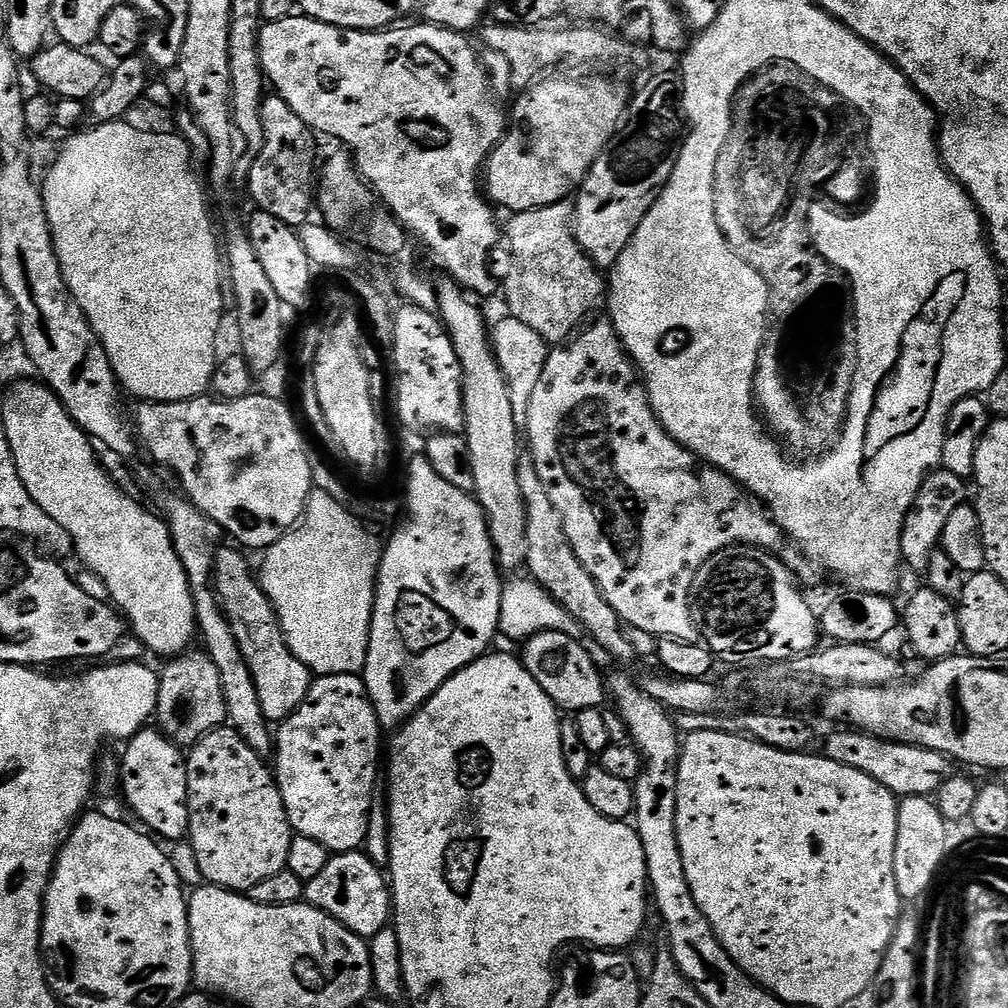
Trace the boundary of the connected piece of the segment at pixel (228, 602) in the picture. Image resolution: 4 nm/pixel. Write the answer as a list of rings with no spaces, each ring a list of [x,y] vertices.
[[[239,547],[224,548],[215,553],[214,587],[216,599],[224,617],[238,638],[242,658],[250,666],[254,686],[258,690],[258,702],[262,702],[262,714],[270,722],[282,722],[298,706],[304,704],[310,690],[314,673],[290,650],[284,637],[284,631],[268,596],[260,589],[259,579],[254,575],[254,568],[248,565],[245,553]]]

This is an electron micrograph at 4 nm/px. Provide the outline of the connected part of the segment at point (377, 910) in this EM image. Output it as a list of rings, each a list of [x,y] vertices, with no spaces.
[[[363,851],[337,852],[329,855],[325,868],[316,877],[304,885],[304,900],[326,915],[332,916],[339,924],[346,926],[356,936],[371,938],[382,929],[389,927],[392,916],[392,892],[384,881],[381,865],[375,864]]]

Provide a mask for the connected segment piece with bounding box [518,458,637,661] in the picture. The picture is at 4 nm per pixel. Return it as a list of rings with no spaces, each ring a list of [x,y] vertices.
[[[521,459],[518,466],[518,490],[522,490],[522,498],[526,506],[526,572],[529,577],[541,585],[564,607],[581,625],[590,638],[608,656],[616,660],[637,659],[637,654],[630,646],[625,625],[620,616],[606,602],[598,582],[582,566],[580,559],[574,554],[570,542],[566,538],[562,514],[550,502],[550,494],[546,494],[546,486],[538,478],[538,470],[532,465],[531,459]]]

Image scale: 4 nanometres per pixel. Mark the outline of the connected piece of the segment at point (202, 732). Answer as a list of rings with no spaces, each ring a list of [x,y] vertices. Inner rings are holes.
[[[189,650],[165,664],[168,665],[158,672],[160,685],[154,720],[173,744],[182,750],[190,750],[215,728],[225,727],[228,711],[226,698],[222,694],[222,678],[218,678],[218,666],[214,666],[203,650]]]

